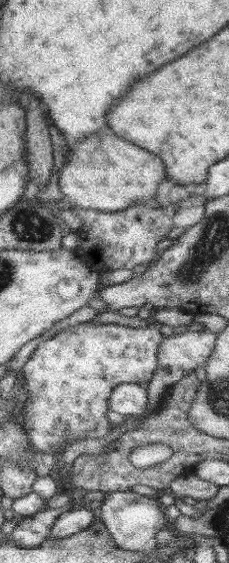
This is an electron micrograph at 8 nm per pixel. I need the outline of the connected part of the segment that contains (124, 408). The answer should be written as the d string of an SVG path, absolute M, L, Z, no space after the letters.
M124 383L117 385L107 406L109 410L122 414L126 417L133 417L133 415L141 415L147 409L147 392L145 392L145 385Z

